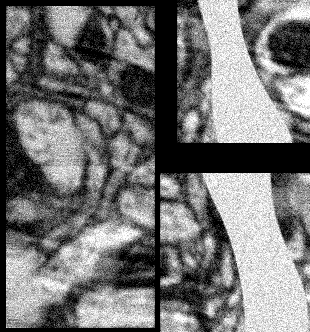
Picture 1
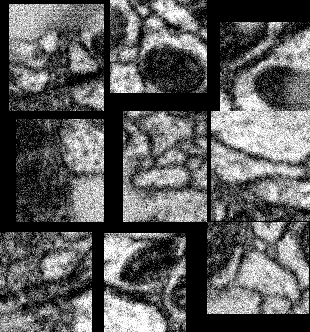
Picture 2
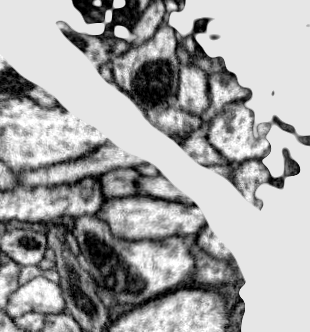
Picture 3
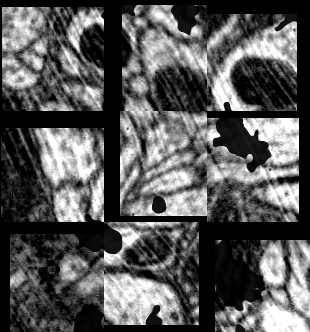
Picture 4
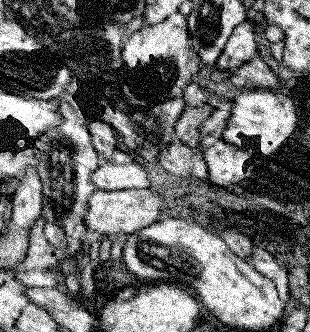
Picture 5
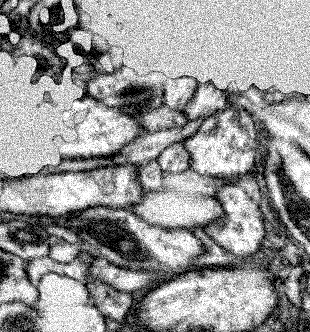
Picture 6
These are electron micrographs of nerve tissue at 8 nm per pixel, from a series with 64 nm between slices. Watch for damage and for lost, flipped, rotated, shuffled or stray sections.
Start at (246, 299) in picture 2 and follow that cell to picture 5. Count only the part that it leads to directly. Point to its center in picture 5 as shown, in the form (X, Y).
(34, 323)

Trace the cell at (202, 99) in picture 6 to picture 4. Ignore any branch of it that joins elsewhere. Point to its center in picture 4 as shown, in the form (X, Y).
(90, 96)

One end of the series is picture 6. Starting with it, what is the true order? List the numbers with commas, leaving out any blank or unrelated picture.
6, 3, 2, 4, 1, 5

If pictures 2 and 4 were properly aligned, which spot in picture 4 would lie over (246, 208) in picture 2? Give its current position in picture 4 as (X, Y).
(222, 213)

